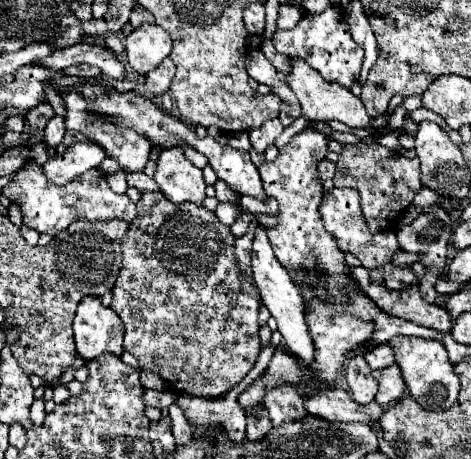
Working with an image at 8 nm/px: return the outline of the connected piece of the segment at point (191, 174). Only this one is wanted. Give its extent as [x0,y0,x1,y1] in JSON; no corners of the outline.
[154,146,206,206]

